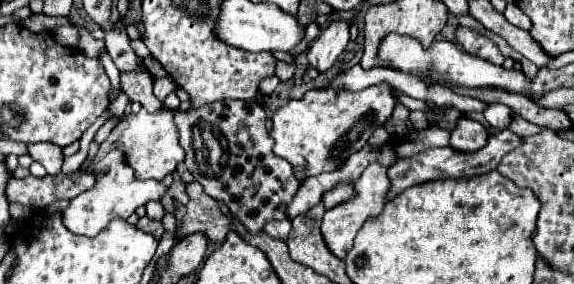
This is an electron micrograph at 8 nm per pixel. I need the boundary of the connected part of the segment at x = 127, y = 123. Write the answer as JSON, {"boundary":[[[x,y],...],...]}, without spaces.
{"boundary":[[[141,108],[137,114],[123,116],[121,122],[109,134],[109,138],[99,146],[99,154],[95,156],[93,164],[87,166],[87,172],[93,172],[93,166],[99,160],[99,156],[107,154],[113,148],[123,148],[123,152],[127,154],[127,160],[131,160],[131,166],[135,168],[139,178],[163,180],[169,172],[177,168],[179,162],[185,160],[185,150],[179,146],[175,110],[169,110],[169,108],[159,108],[157,112],[147,112],[145,108]]]}

